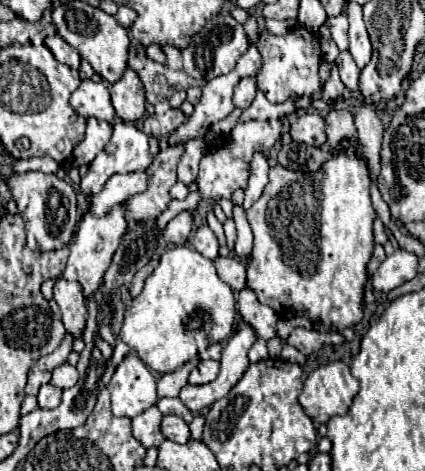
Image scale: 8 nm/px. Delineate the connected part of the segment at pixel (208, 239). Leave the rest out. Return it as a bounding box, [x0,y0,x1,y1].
[192,226,218,260]

